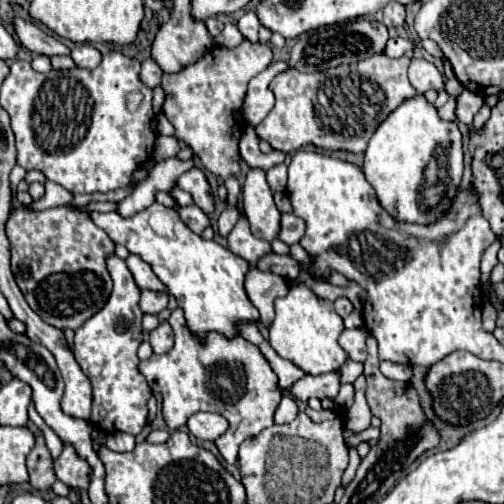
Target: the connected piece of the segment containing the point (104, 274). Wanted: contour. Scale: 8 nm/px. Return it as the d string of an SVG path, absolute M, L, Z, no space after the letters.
M15 206L7 220L7 238L11 242L11 270L17 286L25 294L27 304L51 326L77 330L87 318L103 308L111 294L111 276L107 270L107 258L115 254L115 244L107 238L105 230L93 224L87 212L69 206L33 210L27 206Z

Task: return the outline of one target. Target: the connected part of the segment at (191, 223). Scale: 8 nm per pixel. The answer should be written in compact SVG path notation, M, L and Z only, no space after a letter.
M195 204L185 206L185 208L177 208L177 210L179 210L181 220L183 220L195 234L201 234L207 226L211 226L211 224L209 224L209 216L207 216L201 208L197 208Z

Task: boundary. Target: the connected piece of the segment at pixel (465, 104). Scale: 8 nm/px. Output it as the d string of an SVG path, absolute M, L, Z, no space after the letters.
M463 90L459 96L457 96L457 108L455 108L455 116L457 120L465 122L467 126L471 126L473 122L473 116L475 112L481 108L483 104L483 96L471 92L471 90Z

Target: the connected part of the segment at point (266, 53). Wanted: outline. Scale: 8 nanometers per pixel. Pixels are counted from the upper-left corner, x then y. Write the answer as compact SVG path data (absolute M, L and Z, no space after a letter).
M243 40L235 48L215 48L195 64L177 74L163 74L161 88L165 90L163 114L175 128L177 140L189 144L203 166L219 178L239 174L239 148L241 130L245 128L241 104L247 92L247 82L271 64L271 48L267 44L253 44Z

